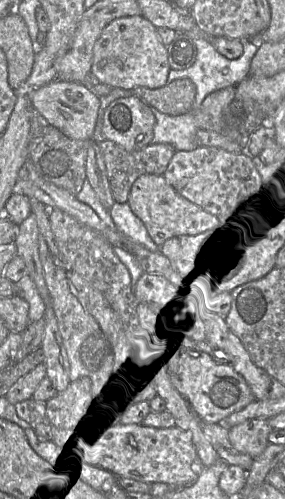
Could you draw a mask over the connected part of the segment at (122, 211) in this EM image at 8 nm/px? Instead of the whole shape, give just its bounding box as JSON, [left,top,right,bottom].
[110,202,160,252]

